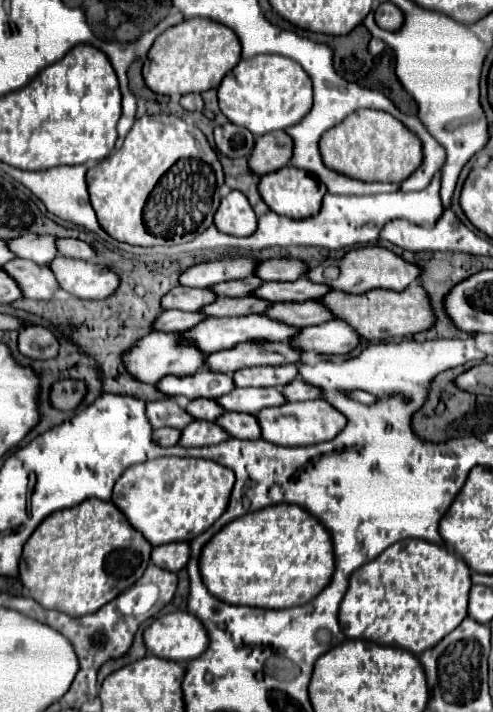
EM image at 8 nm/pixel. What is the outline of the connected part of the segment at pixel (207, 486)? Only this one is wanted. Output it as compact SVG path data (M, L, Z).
M157 458L129 466L115 482L111 502L153 546L177 540L189 542L211 528L225 512L233 484L235 474L213 460Z

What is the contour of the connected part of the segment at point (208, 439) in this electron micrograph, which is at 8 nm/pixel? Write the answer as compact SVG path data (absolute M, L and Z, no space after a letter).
M193 420L185 430L181 432L179 446L185 448L195 448L195 446L213 446L219 442L229 440L229 434L221 430L215 422L205 422L205 420Z

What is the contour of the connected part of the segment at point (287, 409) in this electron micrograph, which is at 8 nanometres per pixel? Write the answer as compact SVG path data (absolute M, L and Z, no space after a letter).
M325 400L289 402L283 406L265 408L257 414L257 422L261 426L263 440L273 442L273 444L283 444L283 446L309 446L309 444L333 440L333 436L337 436L347 424L345 416L333 406L329 406Z

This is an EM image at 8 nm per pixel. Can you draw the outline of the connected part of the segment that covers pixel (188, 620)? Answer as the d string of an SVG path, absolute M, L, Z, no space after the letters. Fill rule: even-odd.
M171 612L153 620L143 632L143 642L151 654L163 660L187 664L209 646L203 624L189 612Z

